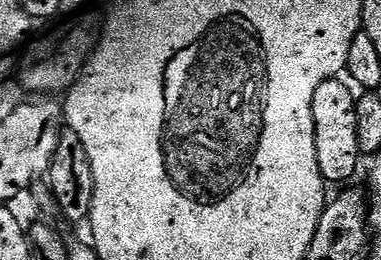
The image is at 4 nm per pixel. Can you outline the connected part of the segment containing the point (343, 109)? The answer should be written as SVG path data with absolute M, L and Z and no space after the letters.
M334 79L332 81L324 81L319 83L319 88L315 90L315 99L311 103L311 111L315 119L315 151L319 159L319 171L326 182L347 181L349 183L353 177L353 172L357 169L357 160L363 157L361 148L359 147L359 134L355 127L355 107L357 106L357 97L354 90L350 88L344 80Z

